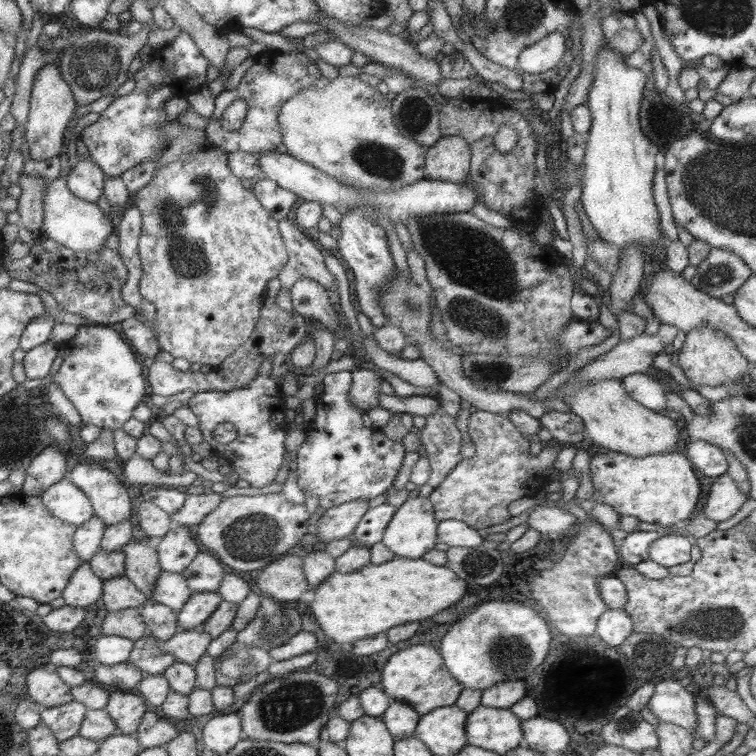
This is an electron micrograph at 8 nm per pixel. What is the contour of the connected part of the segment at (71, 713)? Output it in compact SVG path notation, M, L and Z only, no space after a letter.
M71 700L61 706L44 707L40 712L40 722L49 728L51 735L62 742L78 735L86 708Z

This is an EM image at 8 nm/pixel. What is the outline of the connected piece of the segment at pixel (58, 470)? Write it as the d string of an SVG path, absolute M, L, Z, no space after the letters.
M49 443L28 463L21 492L29 496L39 496L45 488L63 478L65 468L65 458L59 446Z

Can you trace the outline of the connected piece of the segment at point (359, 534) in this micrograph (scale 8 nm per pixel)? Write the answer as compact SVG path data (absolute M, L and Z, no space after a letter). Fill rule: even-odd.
M384 502L373 508L368 508L354 528L352 537L359 541L359 544L371 546L382 540L383 532L391 516L395 514L395 506Z

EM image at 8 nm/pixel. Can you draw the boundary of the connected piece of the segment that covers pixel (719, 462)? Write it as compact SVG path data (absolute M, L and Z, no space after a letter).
M691 440L685 447L685 454L687 459L691 460L691 464L705 476L715 478L727 470L723 451L713 444L702 440Z

